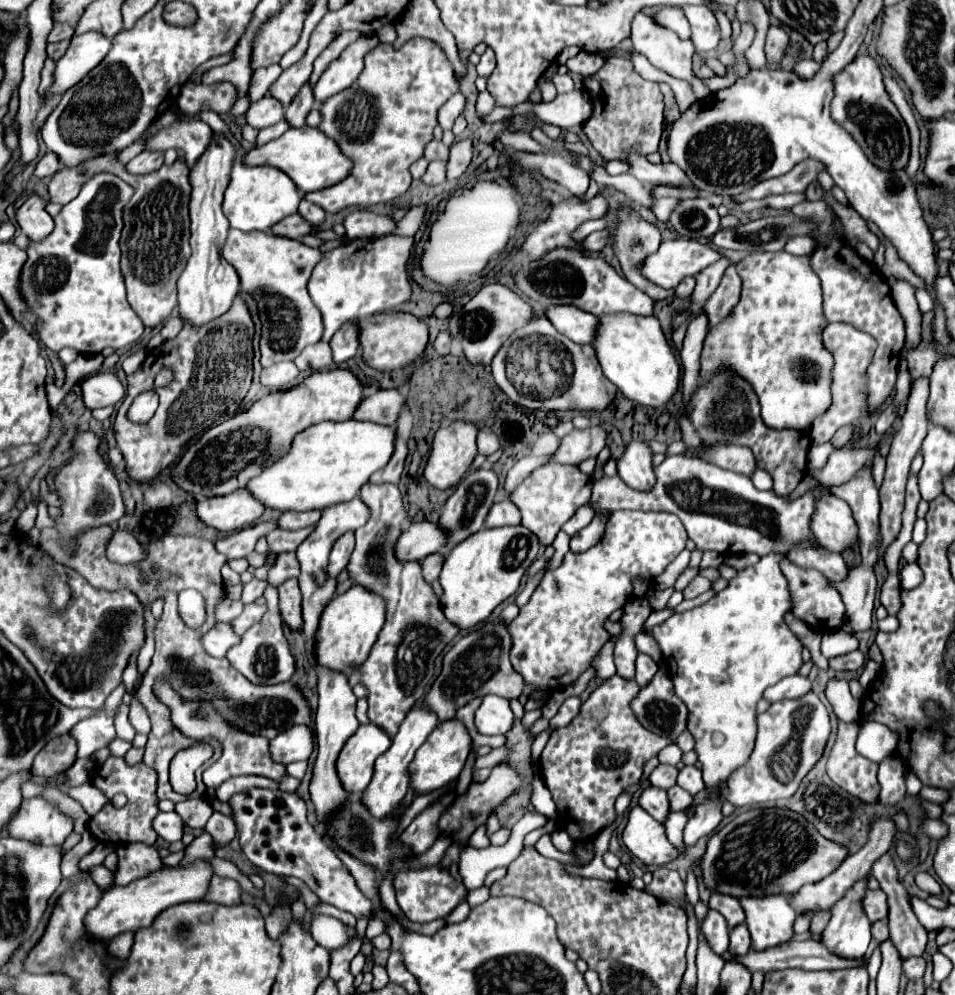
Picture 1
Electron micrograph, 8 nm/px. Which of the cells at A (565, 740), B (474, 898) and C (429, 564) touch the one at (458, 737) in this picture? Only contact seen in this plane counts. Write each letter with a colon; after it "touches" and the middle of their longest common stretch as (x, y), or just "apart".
A: apart
B: apart
C: apart

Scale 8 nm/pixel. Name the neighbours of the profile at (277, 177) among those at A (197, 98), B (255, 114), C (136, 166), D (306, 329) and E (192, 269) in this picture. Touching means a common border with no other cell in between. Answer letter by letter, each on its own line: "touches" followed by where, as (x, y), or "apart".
A: touches (213, 111)
B: apart
C: apart
D: touches (248, 232)
E: touches (229, 176)

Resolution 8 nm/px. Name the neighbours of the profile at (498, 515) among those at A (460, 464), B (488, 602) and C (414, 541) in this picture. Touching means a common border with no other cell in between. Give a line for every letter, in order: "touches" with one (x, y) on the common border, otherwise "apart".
A: apart
B: touches (502, 526)
C: apart

